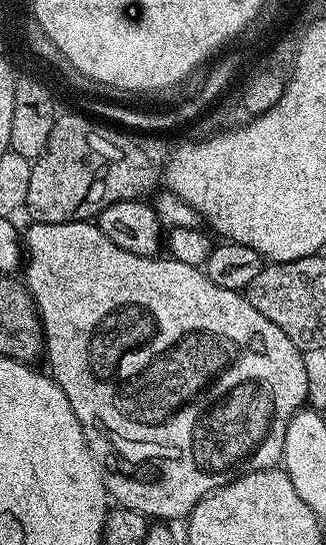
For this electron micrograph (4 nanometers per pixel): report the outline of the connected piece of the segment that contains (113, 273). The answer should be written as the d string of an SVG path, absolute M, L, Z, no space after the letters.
M35 221L35 222L34 222L34 224L33 224L33 223L31 223L31 226L29 226L29 227L28 227L28 229L27 229L27 230L26 230L26 229L25 229L25 228L24 228L24 229L23 229L23 230L22 230L22 233L21 233L21 244L22 244L22 246L23 246L23 248L24 248L24 250L25 250L25 269L26 269L26 265L27 265L27 277L26 277L26 276L25 276L25 284L26 284L26 287L27 287L27 290L28 290L28 291L30 291L30 293L31 293L31 297L32 297L32 298L33 298L33 300L34 300L34 301L35 301L35 311L36 311L36 313L38 313L38 314L39 314L39 316L40 316L40 318L41 318L41 320L42 320L42 322L43 322L43 343L44 343L44 346L46 346L46 348L47 348L47 349L48 349L48 350L49 350L49 357L50 357L50 353L51 353L51 369L50 369L50 368L49 368L49 373L50 373L50 376L52 376L52 377L54 377L54 378L55 378L55 380L56 380L56 381L58 381L58 382L59 382L59 385L60 385L60 386L61 386L61 388L63 388L63 389L66 389L66 391L67 391L67 398L68 398L68 399L69 399L69 403L70 403L70 404L71 404L71 405L73 405L73 406L74 406L74 407L75 407L75 414L76 414L76 415L77 415L77 423L81 423L81 424L83 424L83 434L84 434L84 435L85 435L85 439L86 439L86 440L87 440L87 444L88 444L88 445L90 445L90 446L91 446L91 454L92 454L92 455L93 455L93 459L94 459L94 460L95 460L95 462L97 462L97 463L98 463L98 465L99 465L99 470L100 470L100 471L101 471L101 472L102 472L102 473L104 473L104 475L105 475L105 480L106 480L106 483L107 483L107 492L108 492L108 494L111 494L111 495L113 495L113 497L114 497L114 500L115 500L115 497L116 497L116 499L117 499L117 500L119 500L119 501L116 501L116 502L119 502L119 503L121 503L121 505L122 505L122 508L125 508L125 509L138 509L138 510L139 510L139 512L140 512L140 513L142 513L142 514L143 514L143 516L144 516L144 517L146 517L146 518L148 518L148 519L167 519L167 518L163 518L163 517L179 517L179 519L183 519L183 518L186 518L186 516L187 516L187 514L188 514L188 513L191 513L191 512L192 512L192 511L193 511L193 507L194 507L194 506L195 506L195 502L196 502L196 501L199 501L199 500L200 500L200 499L202 499L202 497L204 497L204 496L205 496L205 495L209 495L209 494L210 494L210 493L212 493L212 491L213 491L213 490L214 490L214 489L219 489L219 488L220 488L220 487L222 487L222 485L227 485L227 484L229 484L229 482L230 482L230 481L234 481L234 480L235 480L235 478L236 478L236 477L238 477L238 476L240 476L240 475L242 475L242 474L244 474L244 473L246 473L246 472L248 472L248 471L250 471L250 470L253 470L253 469L273 469L273 468L276 468L276 465L277 465L277 463L279 463L279 462L282 462L282 460L283 460L283 448L284 448L284 447L285 447L285 437L284 437L284 436L283 436L283 432L284 432L284 430L286 430L286 429L287 429L287 428L288 428L288 427L289 427L289 423L290 423L290 422L291 422L291 420L292 420L292 419L293 419L293 415L294 415L294 414L295 414L295 413L297 413L297 412L299 412L299 410L300 410L300 409L302 409L302 408L304 408L304 406L306 406L306 405L307 405L307 404L308 404L308 401L309 401L309 396L308 396L308 393L309 393L309 391L310 391L310 389L309 389L309 383L308 383L308 382L307 382L307 379L306 379L306 373L305 373L305 365L304 365L304 364L303 364L303 362L302 362L302 359L301 359L301 353L300 353L300 350L298 350L298 349L296 349L296 348L294 348L294 347L293 347L293 346L292 346L292 343L291 343L291 340L290 340L290 339L289 339L289 335L285 335L285 334L284 334L284 333L283 333L283 332L282 332L282 331L281 331L281 327L277 327L277 326L276 326L276 325L274 325L274 323L273 323L273 322L272 322L272 321L270 321L270 320L269 320L269 319L265 319L265 318L264 318L264 317L261 317L261 316L259 316L259 313L258 313L258 311L256 311L256 310L255 310L255 309L253 309L253 308L251 308L251 304L249 304L249 302L247 302L247 301L246 301L246 299L245 299L245 297L244 297L244 294L243 294L243 293L242 293L242 292L239 292L239 291L228 291L228 289L226 289L226 288L225 288L225 287L217 287L217 283L213 283L213 282L211 282L211 281L210 281L210 280L209 280L209 278L207 278L207 276L205 276L205 273L204 273L204 270L203 270L203 269L202 269L202 268L199 268L199 267L189 267L189 266L187 266L187 265L186 265L186 264L185 264L185 263L181 263L181 262L180 262L180 261L177 261L177 260L174 260L174 259L166 259L166 260L167 260L167 261L159 261L159 260L160 260L160 259L144 259L144 258L143 258L143 257L142 257L142 256L141 256L141 255L133 255L133 254L132 254L132 253L124 253L124 252L123 252L123 249L122 249L122 248L121 248L121 247L117 247L117 246L116 246L116 245L113 245L113 244L110 244L110 243L109 243L109 242L108 242L108 240L107 240L107 238L106 238L106 237L104 237L104 236L102 236L102 235L101 235L101 234L100 234L100 232L99 232L99 230L98 230L98 228L95 228L95 227L93 227L93 225L92 225L92 222L91 222L91 221L70 221L70 222L69 222L69 223L41 223L41 222L40 222L40 221Z

